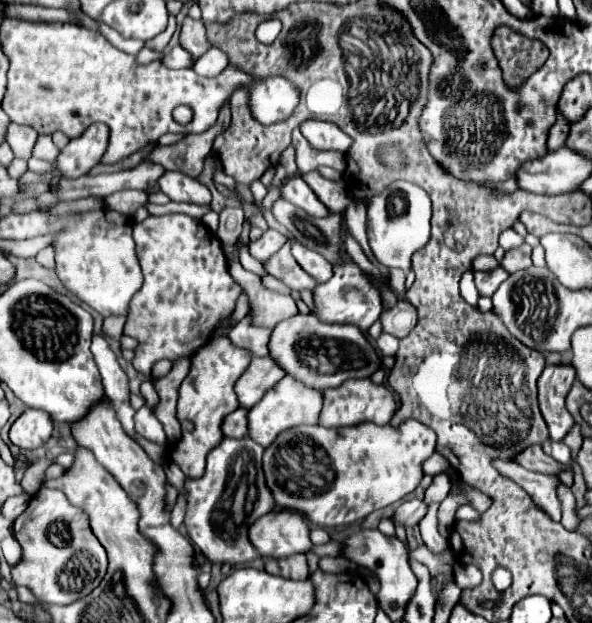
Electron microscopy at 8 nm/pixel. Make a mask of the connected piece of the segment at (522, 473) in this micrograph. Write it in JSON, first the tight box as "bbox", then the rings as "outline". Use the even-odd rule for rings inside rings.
{"bbox":[492,459,560,521],"outline":[[[494,459],[492,465],[498,469],[500,475],[518,483],[532,497],[534,505],[544,513],[548,513],[552,521],[560,521],[560,501],[556,495],[558,479],[554,475],[540,475],[520,467],[514,461],[502,461],[502,459]]]}

